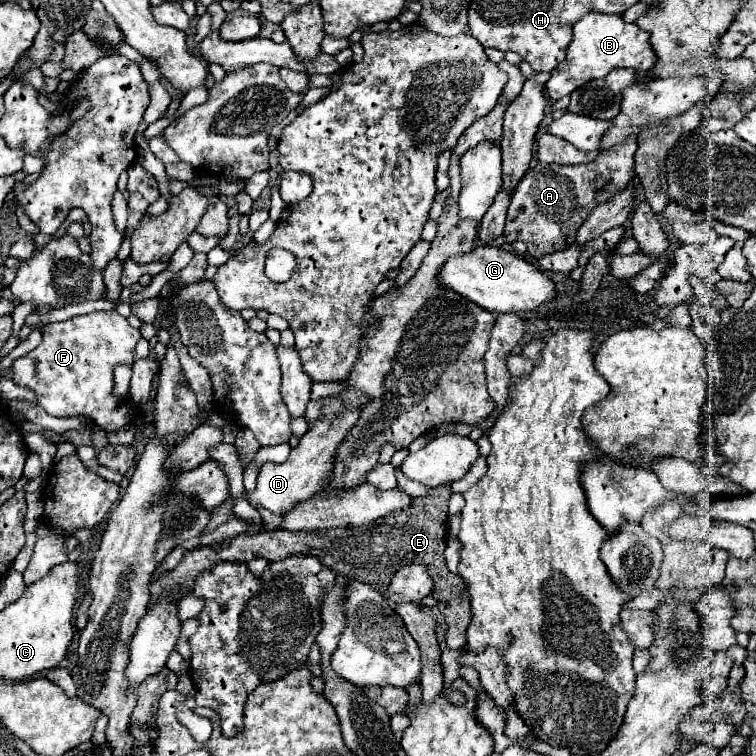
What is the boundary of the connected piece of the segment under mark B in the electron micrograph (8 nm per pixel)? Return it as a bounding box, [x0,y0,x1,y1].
[546,13,658,99]

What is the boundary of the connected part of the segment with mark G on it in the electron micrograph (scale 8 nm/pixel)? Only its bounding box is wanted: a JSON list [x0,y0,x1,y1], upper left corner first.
[440,247,556,313]

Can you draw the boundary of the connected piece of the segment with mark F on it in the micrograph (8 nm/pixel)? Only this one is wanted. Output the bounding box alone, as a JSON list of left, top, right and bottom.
[12,311,140,433]

